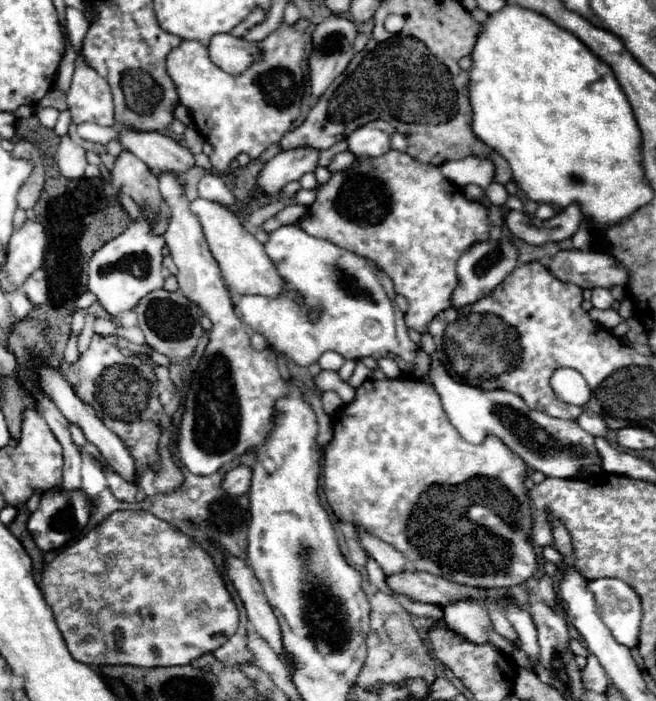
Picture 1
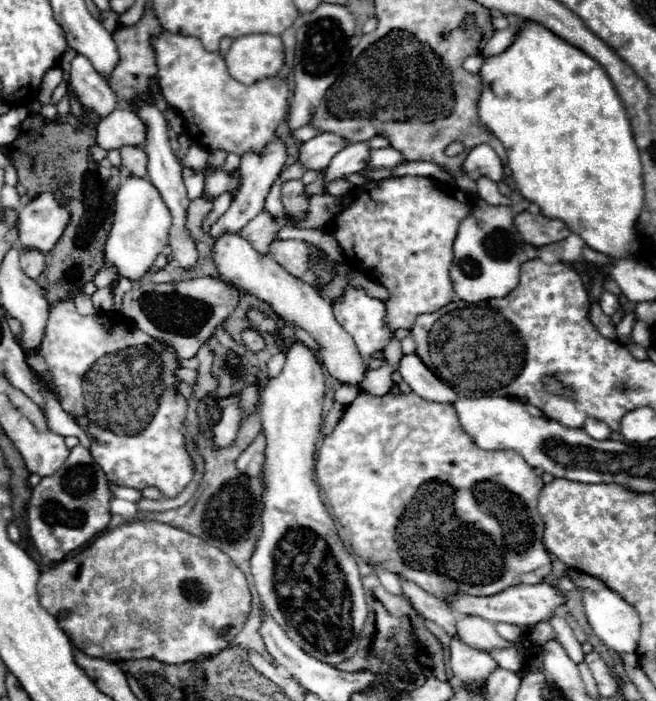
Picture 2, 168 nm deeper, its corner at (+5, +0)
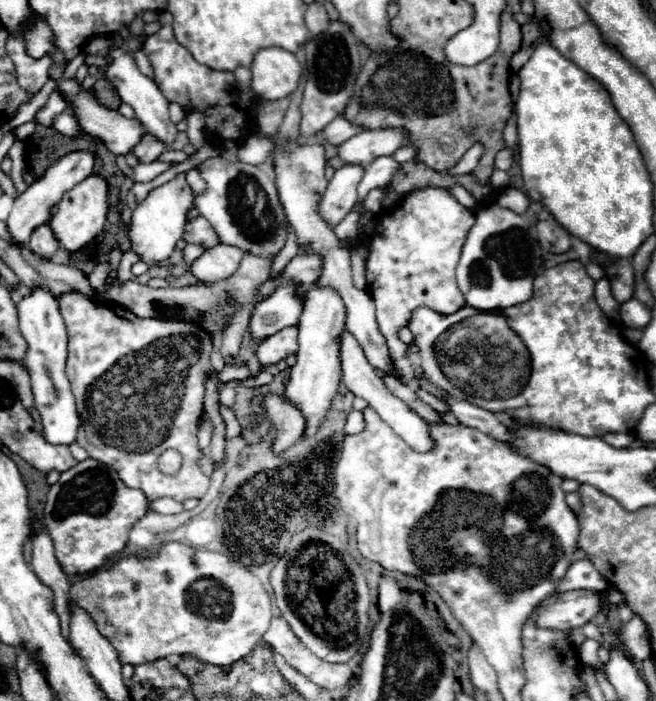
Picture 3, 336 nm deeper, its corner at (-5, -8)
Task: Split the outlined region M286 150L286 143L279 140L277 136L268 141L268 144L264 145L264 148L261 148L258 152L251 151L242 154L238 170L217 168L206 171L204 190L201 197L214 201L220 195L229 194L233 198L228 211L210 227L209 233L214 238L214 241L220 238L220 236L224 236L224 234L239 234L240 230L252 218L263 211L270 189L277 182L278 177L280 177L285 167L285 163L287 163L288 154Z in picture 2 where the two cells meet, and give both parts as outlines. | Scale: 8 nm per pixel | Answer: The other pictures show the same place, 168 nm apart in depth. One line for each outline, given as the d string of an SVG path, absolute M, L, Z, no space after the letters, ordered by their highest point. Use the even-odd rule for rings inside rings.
M277 136L268 141L268 144L264 145L264 148L261 148L258 152L251 151L242 154L239 174L243 177L243 183L241 183L239 191L236 193L233 201L231 201L228 211L210 227L209 233L214 238L214 241L220 238L220 236L224 236L224 234L239 234L240 230L252 218L263 211L270 189L277 182L278 177L280 177L285 167L285 163L287 163L288 154L286 150L286 143L279 140Z
M217 168L207 170L201 197L214 201L220 195L229 194L234 199L241 183L243 183L243 177L240 176L239 169Z

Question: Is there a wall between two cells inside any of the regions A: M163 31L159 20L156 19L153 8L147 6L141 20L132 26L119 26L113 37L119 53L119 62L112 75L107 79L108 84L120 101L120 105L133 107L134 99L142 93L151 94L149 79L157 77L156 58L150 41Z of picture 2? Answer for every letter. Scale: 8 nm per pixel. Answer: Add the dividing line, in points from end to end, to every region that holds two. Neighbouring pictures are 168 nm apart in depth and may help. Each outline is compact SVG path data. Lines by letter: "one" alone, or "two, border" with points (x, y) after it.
A: one

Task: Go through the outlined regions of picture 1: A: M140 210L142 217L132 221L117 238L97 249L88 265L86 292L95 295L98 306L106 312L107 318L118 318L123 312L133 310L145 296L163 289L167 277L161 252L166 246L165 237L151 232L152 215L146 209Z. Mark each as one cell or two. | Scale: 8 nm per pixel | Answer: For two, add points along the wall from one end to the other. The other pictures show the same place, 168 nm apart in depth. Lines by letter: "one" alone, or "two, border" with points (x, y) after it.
A: one

